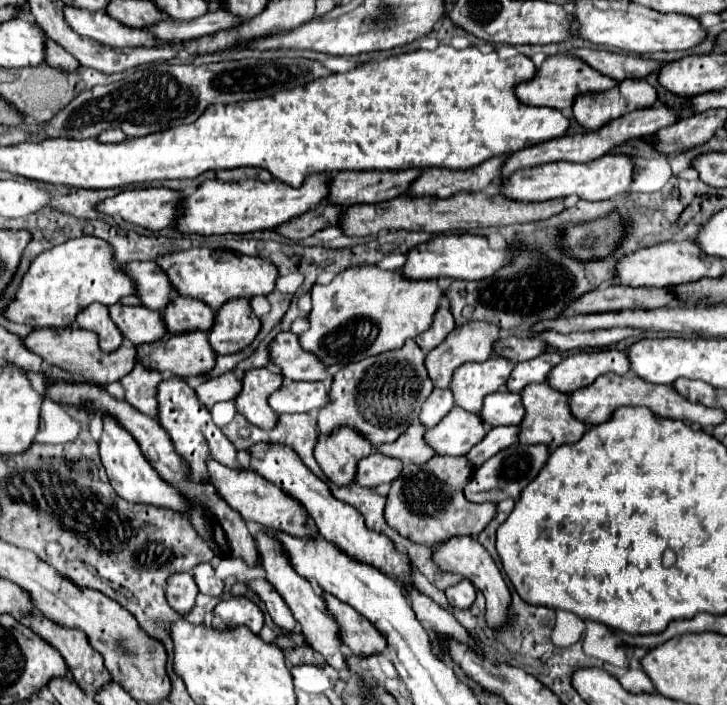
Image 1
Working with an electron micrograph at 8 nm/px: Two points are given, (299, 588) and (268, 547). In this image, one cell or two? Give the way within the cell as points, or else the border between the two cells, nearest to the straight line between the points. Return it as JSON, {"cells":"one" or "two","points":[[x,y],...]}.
{"cells":"one","points":[[274,576]]}

